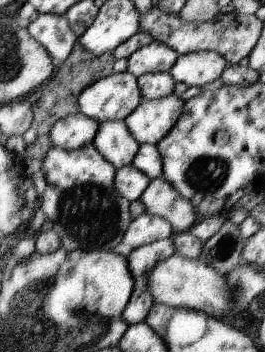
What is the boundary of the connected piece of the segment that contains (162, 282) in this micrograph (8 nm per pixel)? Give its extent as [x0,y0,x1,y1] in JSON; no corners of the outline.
[147,254,234,320]

